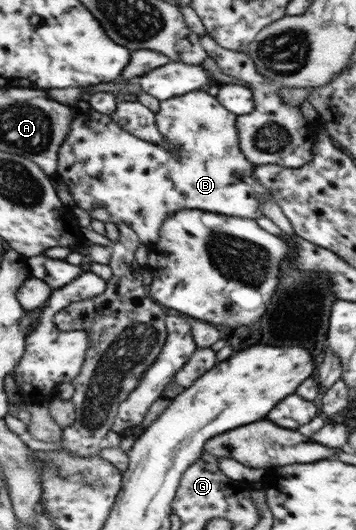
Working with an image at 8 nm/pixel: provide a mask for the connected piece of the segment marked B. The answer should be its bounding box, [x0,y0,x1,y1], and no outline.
[54,89,273,246]

